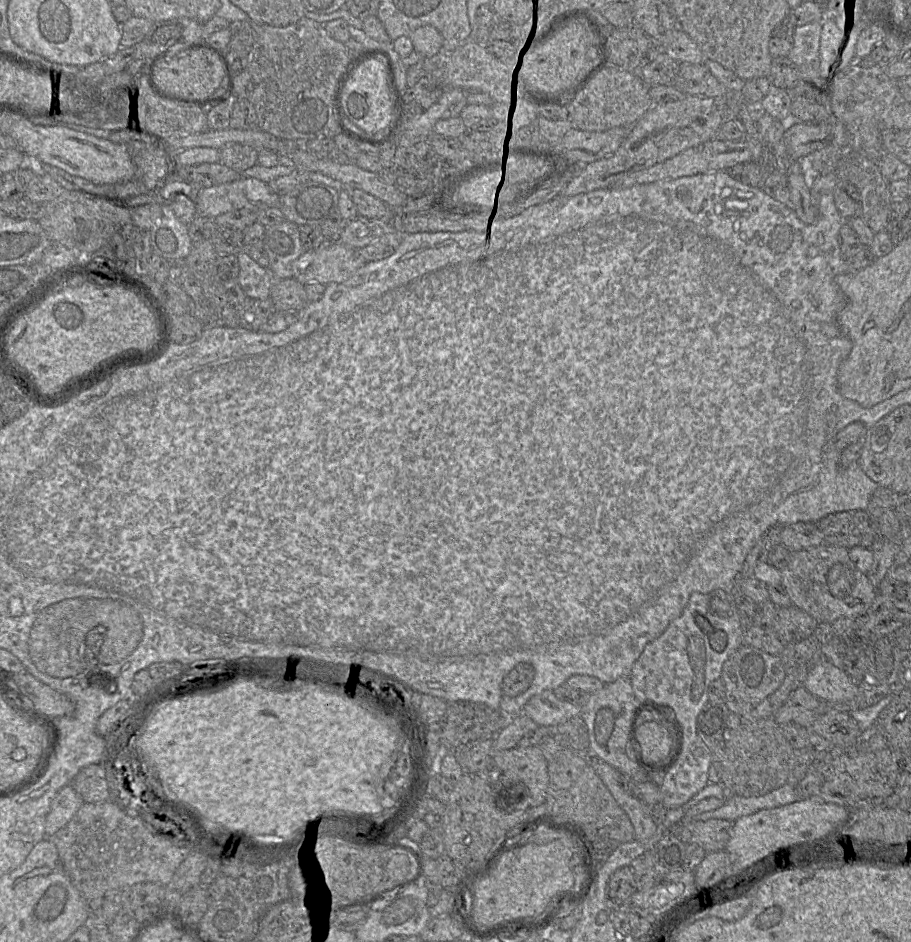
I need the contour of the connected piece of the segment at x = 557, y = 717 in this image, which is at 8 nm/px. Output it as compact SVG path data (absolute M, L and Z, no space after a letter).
M544 690L531 697L523 707L523 714L537 725L554 729L573 716L579 716L581 706L572 701L559 700L553 690Z

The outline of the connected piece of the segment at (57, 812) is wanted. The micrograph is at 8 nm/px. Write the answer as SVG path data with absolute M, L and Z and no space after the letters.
M71 785L63 787L55 796L46 818L46 836L62 829L83 805L82 798Z

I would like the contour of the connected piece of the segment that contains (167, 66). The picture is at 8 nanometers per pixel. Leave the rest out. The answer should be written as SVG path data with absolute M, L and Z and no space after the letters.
M207 49L174 54L159 61L153 69L153 80L162 90L185 98L201 99L213 95L221 85L225 67L218 55Z

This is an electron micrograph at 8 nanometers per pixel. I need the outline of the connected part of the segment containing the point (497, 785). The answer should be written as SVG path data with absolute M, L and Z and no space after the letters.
M539 746L514 747L508 750L494 751L490 758L489 782L495 790L497 799L504 795L505 789L515 782L526 785L526 797L513 809L524 810L545 803L548 785L548 761Z

